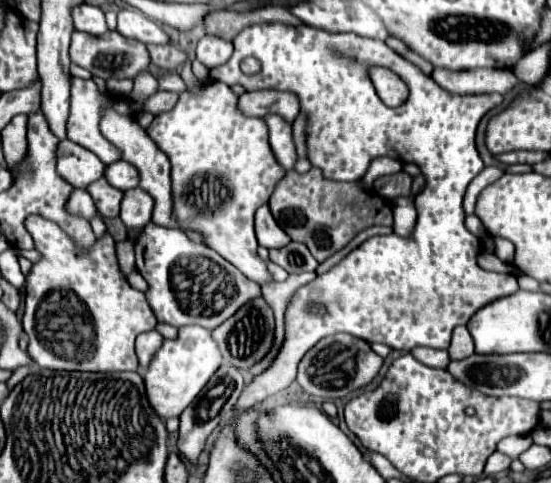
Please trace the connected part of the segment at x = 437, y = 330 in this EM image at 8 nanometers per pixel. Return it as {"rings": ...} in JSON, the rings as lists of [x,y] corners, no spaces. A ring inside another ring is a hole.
{"rings":[[[255,24],[245,28],[233,40],[235,52],[233,56],[219,68],[209,72],[211,80],[225,82],[229,86],[241,84],[245,90],[287,90],[297,94],[301,112],[307,114],[307,128],[305,128],[305,144],[307,144],[307,158],[309,162],[323,172],[327,180],[351,182],[361,178],[361,170],[367,170],[369,160],[377,156],[391,156],[407,164],[417,164],[425,176],[425,188],[419,192],[419,206],[417,208],[417,226],[411,238],[401,236],[373,236],[365,240],[359,248],[347,254],[337,266],[329,272],[319,274],[313,282],[299,288],[285,310],[285,340],[281,344],[279,354],[275,360],[241,392],[235,410],[245,410],[255,406],[257,402],[285,390],[297,374],[297,364],[305,356],[305,352],[315,346],[323,336],[347,332],[357,336],[369,344],[381,342],[393,350],[411,352],[417,346],[447,350],[451,332],[459,324],[467,324],[469,318],[483,308],[485,304],[515,294],[519,290],[517,278],[509,274],[487,272],[479,268],[477,254],[481,252],[479,240],[465,228],[465,212],[463,212],[463,194],[467,184],[483,170],[483,162],[475,148],[475,130],[485,112],[493,106],[501,104],[501,94],[451,94],[443,90],[439,84],[433,82],[431,76],[425,76],[419,66],[411,64],[395,50],[391,50],[383,40],[357,36],[353,32],[347,34],[331,34],[319,28],[301,24],[297,28],[285,24]],[[253,56],[261,62],[261,72],[247,76],[241,72],[239,64],[243,58]],[[381,66],[395,72],[409,88],[407,100],[397,108],[387,108],[375,94],[375,86],[369,80],[369,68]],[[321,302],[327,306],[325,316],[309,314],[309,306]]]}

